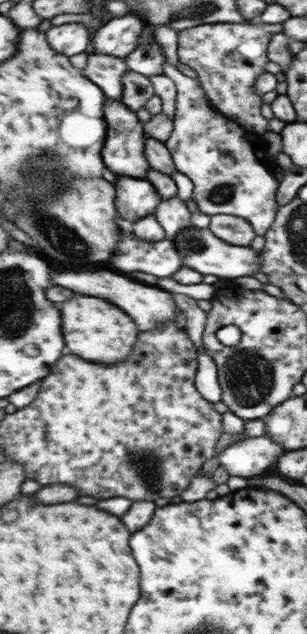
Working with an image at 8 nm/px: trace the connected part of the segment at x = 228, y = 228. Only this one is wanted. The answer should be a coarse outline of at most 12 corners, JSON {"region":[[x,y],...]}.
{"region":[[213,215],[209,228],[233,246],[249,247],[255,234],[243,218]]}

